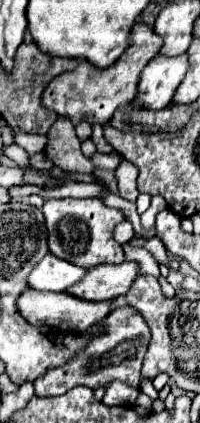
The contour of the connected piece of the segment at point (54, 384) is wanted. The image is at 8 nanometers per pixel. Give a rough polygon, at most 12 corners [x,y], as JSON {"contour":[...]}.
{"contour":[[120,307],[86,333],[62,367],[34,381],[38,397],[118,379],[140,385],[148,325]]}

